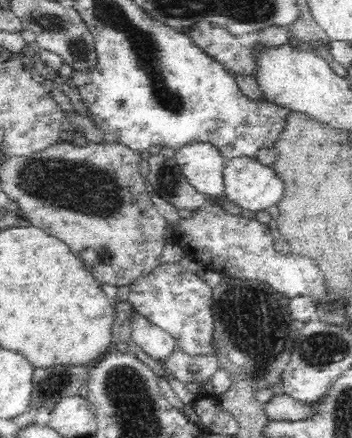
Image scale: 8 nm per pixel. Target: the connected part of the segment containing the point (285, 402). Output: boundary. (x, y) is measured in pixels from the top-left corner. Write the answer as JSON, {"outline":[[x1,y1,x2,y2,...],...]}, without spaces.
{"outline":[[277,394,269,402,263,403,267,418,276,421,303,420,315,412,315,404,302,403,289,395]]}

